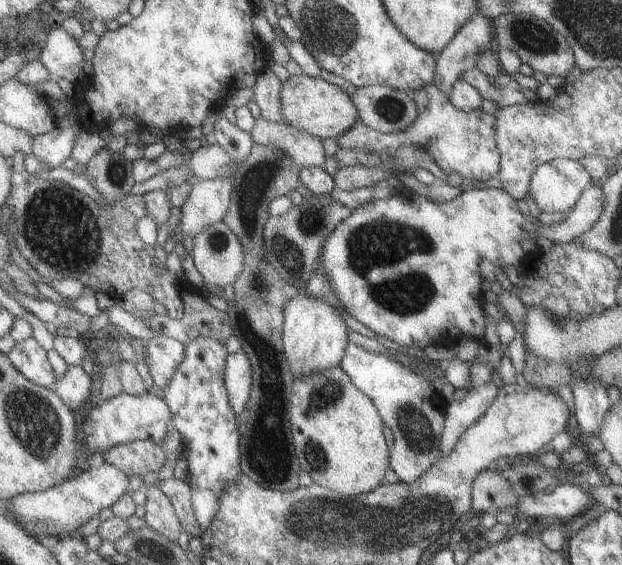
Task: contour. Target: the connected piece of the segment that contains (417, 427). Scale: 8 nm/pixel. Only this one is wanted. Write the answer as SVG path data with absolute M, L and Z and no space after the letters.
M348 342L345 346L343 357L341 357L338 366L349 378L349 381L372 401L382 423L391 431L393 443L388 447L388 468L403 483L408 484L415 481L438 458L439 436L444 420L444 411L446 410L446 402L440 392L433 388L431 380L421 374L411 371L408 367L388 358L385 354L367 351L351 342Z

